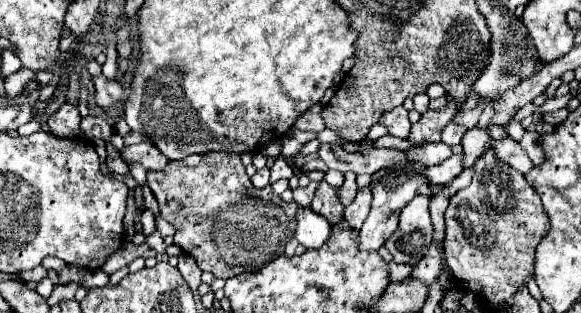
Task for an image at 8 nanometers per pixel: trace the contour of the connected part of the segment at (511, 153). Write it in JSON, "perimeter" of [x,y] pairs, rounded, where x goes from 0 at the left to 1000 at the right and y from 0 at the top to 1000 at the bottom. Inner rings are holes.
{"perimeter":[[[876,435],[866,441],[866,447],[855,447],[849,454],[849,479],[852,479],[852,505],[886,543],[893,543],[897,556],[907,556],[914,543],[914,511],[907,505],[907,492],[897,479],[897,466],[880,447]]]}

